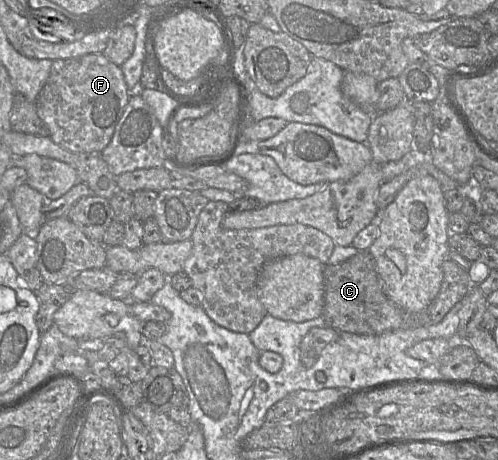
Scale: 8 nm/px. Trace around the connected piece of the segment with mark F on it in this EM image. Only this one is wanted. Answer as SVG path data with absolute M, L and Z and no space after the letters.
M92 53L54 60L35 107L54 143L75 153L101 153L110 143L130 95L121 67L102 53Z

